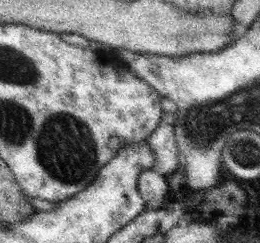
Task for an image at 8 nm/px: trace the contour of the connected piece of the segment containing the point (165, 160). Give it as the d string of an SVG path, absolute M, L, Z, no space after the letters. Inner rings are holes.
M165 120L161 121L159 127L149 136L147 144L155 156L155 165L151 170L169 178L178 167L177 142L173 125L167 124Z

